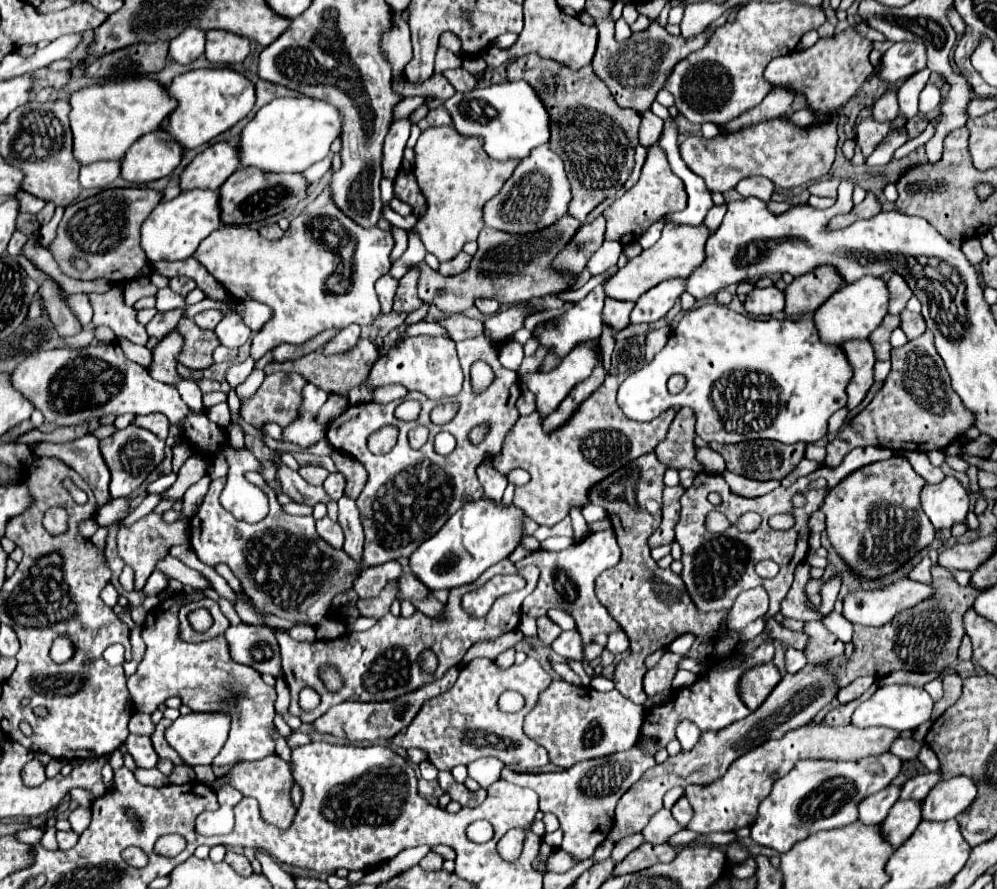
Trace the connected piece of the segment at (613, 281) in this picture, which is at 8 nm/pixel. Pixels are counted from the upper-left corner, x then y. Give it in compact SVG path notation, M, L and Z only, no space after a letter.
M665 222L665 230L663 230L661 238L651 248L643 250L637 258L629 260L629 264L623 270L619 270L613 278L607 280L607 284L605 284L607 296L615 298L615 300L635 302L641 294L645 294L647 290L657 286L661 280L667 280L669 276L687 278L705 260L705 242L709 236L711 236L711 232L705 224L683 226L683 224L675 224L675 222Z

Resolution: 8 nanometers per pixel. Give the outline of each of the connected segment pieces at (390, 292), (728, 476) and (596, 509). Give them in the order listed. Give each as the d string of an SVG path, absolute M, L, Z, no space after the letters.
M389 274L381 276L381 280L377 280L375 288L377 288L377 294L379 294L379 302L381 302L381 312L391 312L393 308L393 298L395 298L395 290L399 286L399 280L391 278Z
M729 470L723 472L723 478L727 480L727 484L731 486L733 492L737 492L739 496L745 498L753 498L753 496L761 496L761 494L769 494L771 490L775 490L777 486L781 486L779 480L769 480L769 482L759 482L759 480L751 480L745 476L737 476Z
M587 504L581 512L583 512L587 522L597 522L597 520L605 520L607 518L607 512L601 506L593 506L593 504Z

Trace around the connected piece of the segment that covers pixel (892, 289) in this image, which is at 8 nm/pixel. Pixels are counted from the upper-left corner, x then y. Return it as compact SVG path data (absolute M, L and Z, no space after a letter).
M893 274L889 278L889 314L901 314L907 300L913 296L911 288L907 286L907 282L899 276L899 274Z

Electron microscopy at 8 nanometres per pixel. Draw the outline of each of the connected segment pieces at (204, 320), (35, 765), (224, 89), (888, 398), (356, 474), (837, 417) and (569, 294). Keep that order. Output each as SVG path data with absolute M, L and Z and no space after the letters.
M205 310L201 314L195 316L195 322L199 328L205 328L205 330L213 330L223 318L223 312L221 310Z
M33 758L31 762L27 762L23 766L23 784L25 786L37 786L41 782L45 782L45 768L41 766L39 760Z
M201 68L189 70L173 80L169 94L177 98L179 106L163 122L163 128L185 148L207 144L215 136L223 134L239 120L243 120L255 104L255 86L241 72L231 68Z
M929 330L903 348L891 350L891 364L891 374L871 404L827 446L825 466L839 466L843 458L859 446L881 446L889 450L913 450L913 446L919 446L921 452L943 450L973 426L975 416L951 388L949 374L933 346L933 334Z
M333 449L331 458L338 470L345 476L347 480L347 490L353 498L359 498L365 482L367 482L367 470L365 466L344 452Z
M841 408L839 412L835 412L835 414L829 418L829 432L831 432L831 434L835 434L835 432L841 428L841 424L843 424L845 418L847 418L847 414L849 414L849 408Z
M614 265L613 267L609 268L607 271L605 271L603 274L600 274L599 276L592 276L590 280L581 288L578 288L576 290L569 290L567 292L563 292L559 294L559 297L565 301L565 302L577 302L582 300L586 297L586 295L593 290L596 286L601 284L603 281L606 280L606 278L609 278L613 276L617 272L618 268L617 265Z

